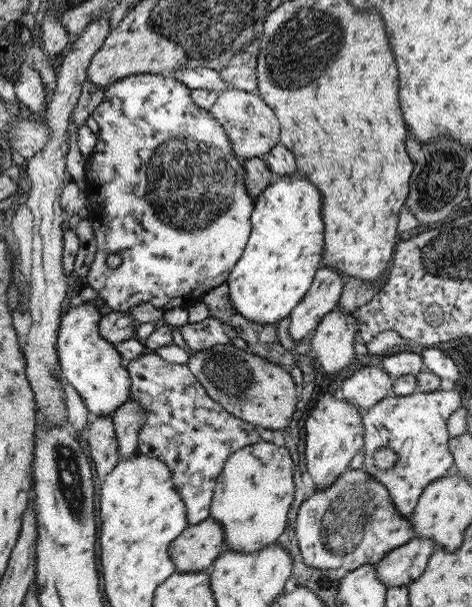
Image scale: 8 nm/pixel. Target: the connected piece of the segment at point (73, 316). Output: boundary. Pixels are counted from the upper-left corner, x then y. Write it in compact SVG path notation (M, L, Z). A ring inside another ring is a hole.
M82 302L69 308L60 319L56 339L57 373L80 395L87 411L96 416L111 417L114 409L128 398L130 381L114 344L105 341L98 332L101 313L97 306L95 302Z

